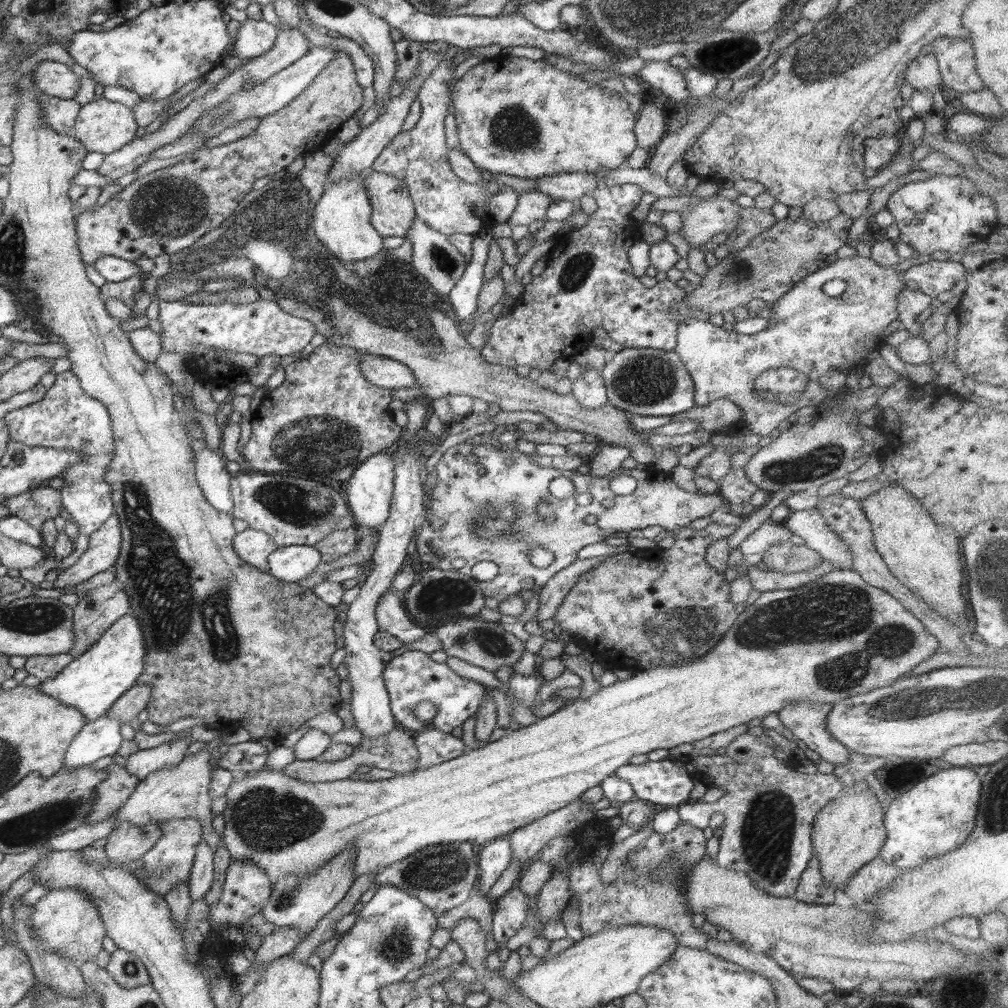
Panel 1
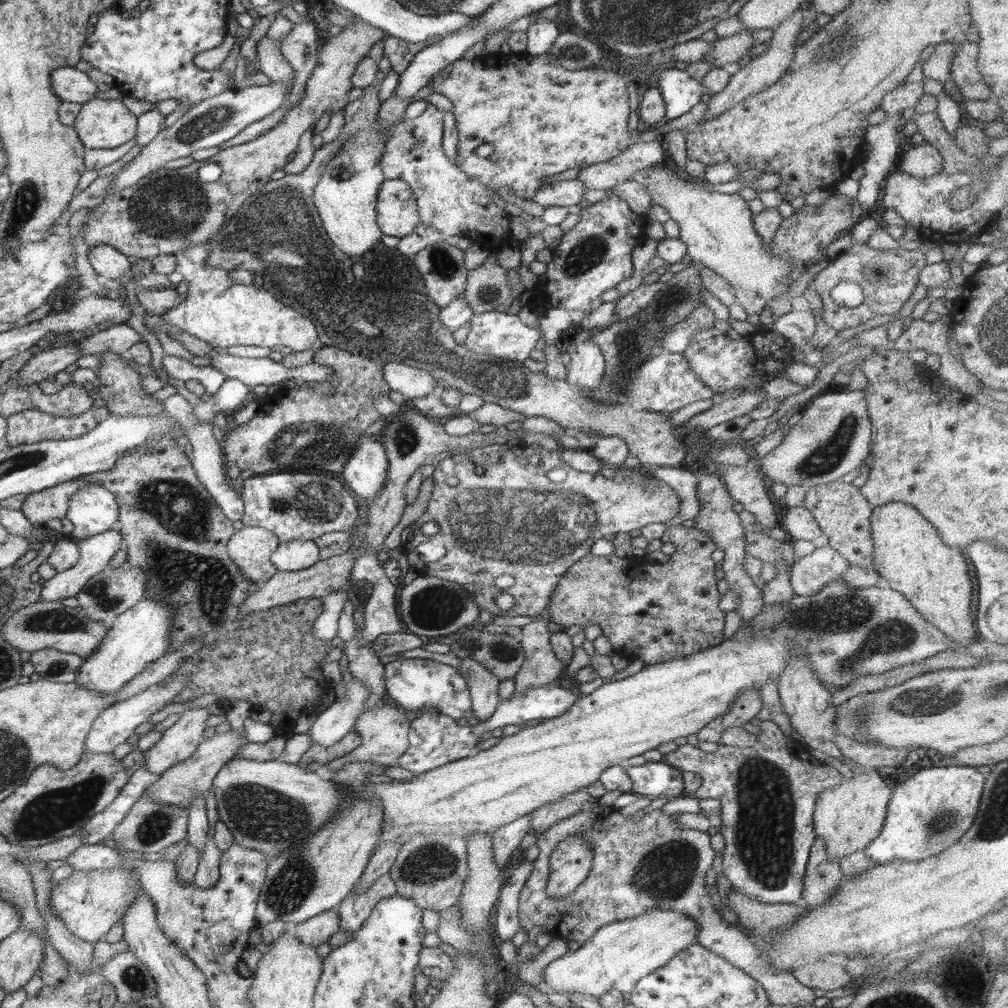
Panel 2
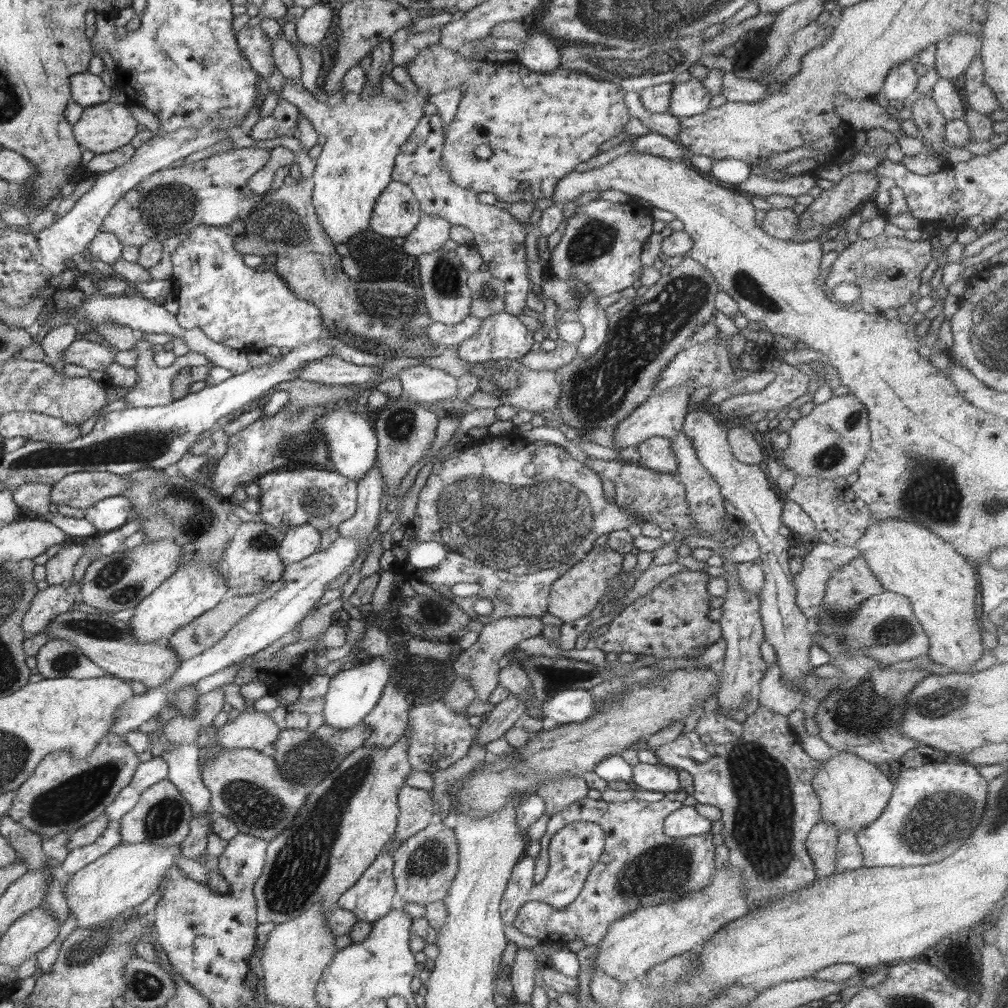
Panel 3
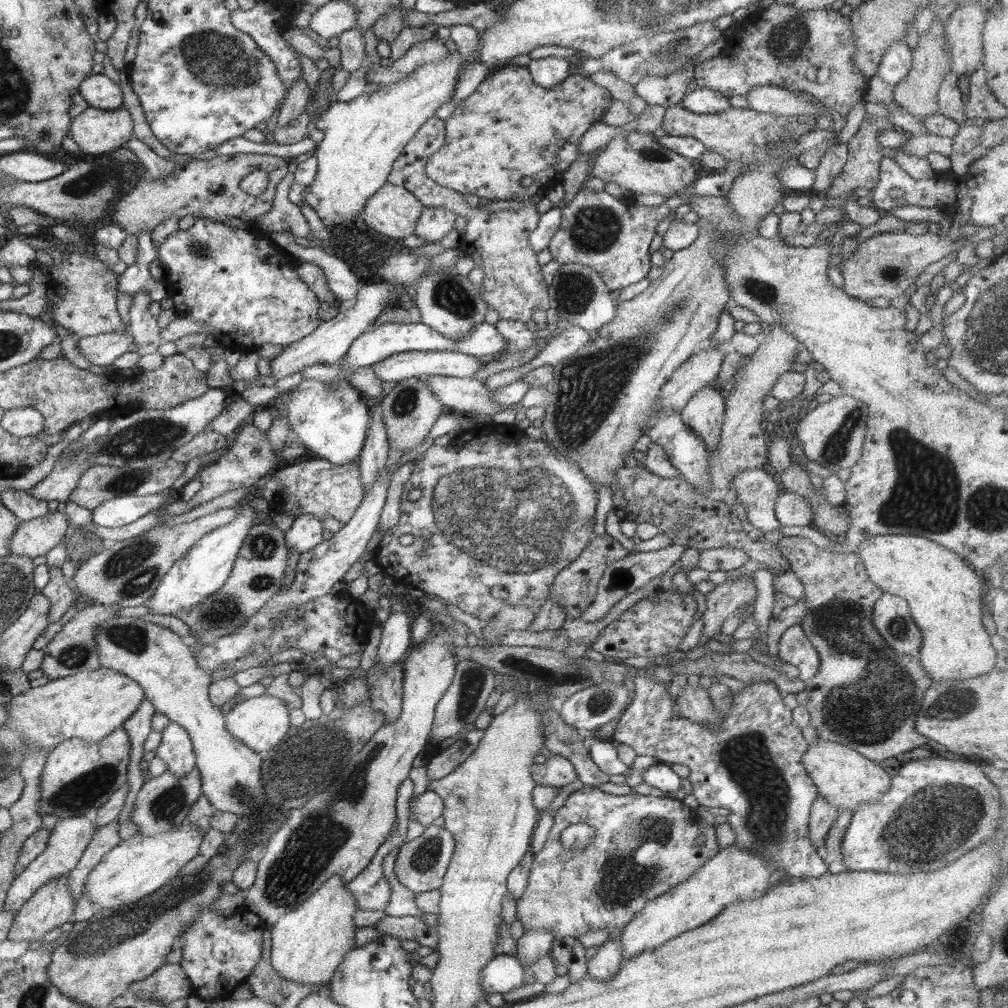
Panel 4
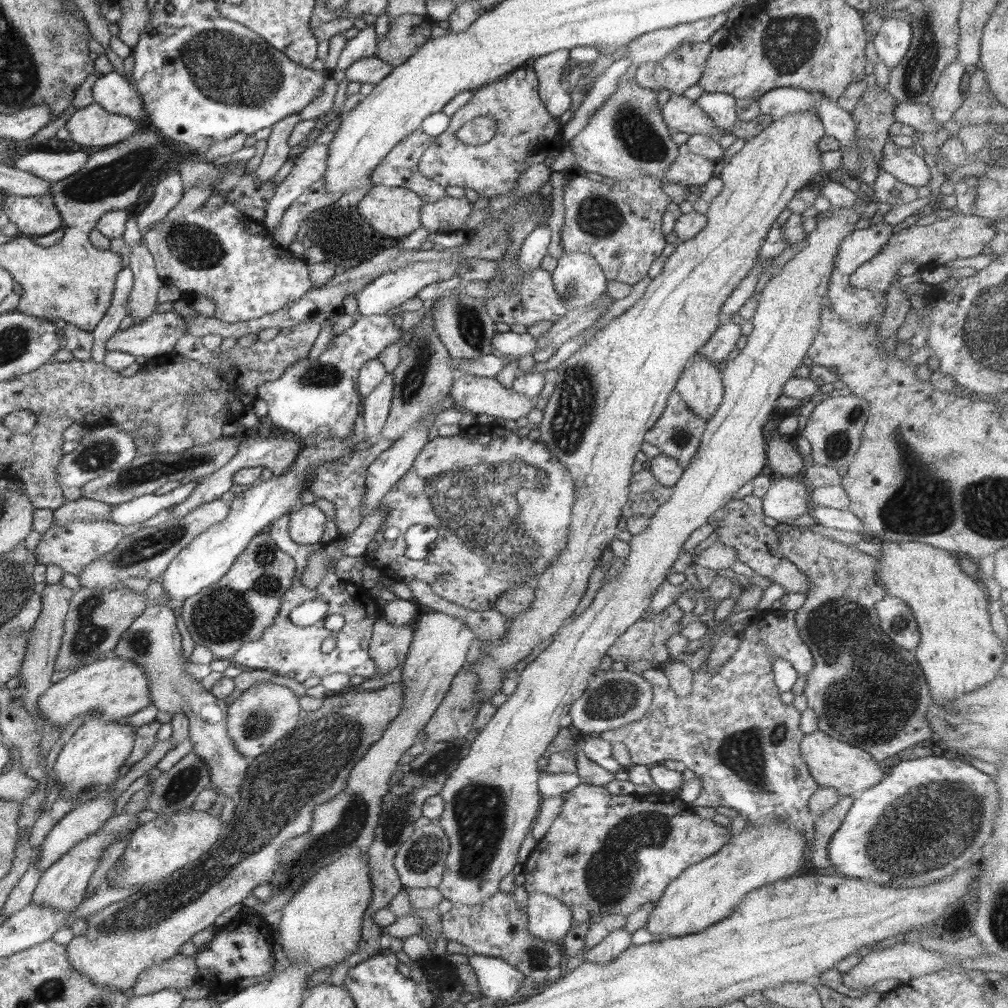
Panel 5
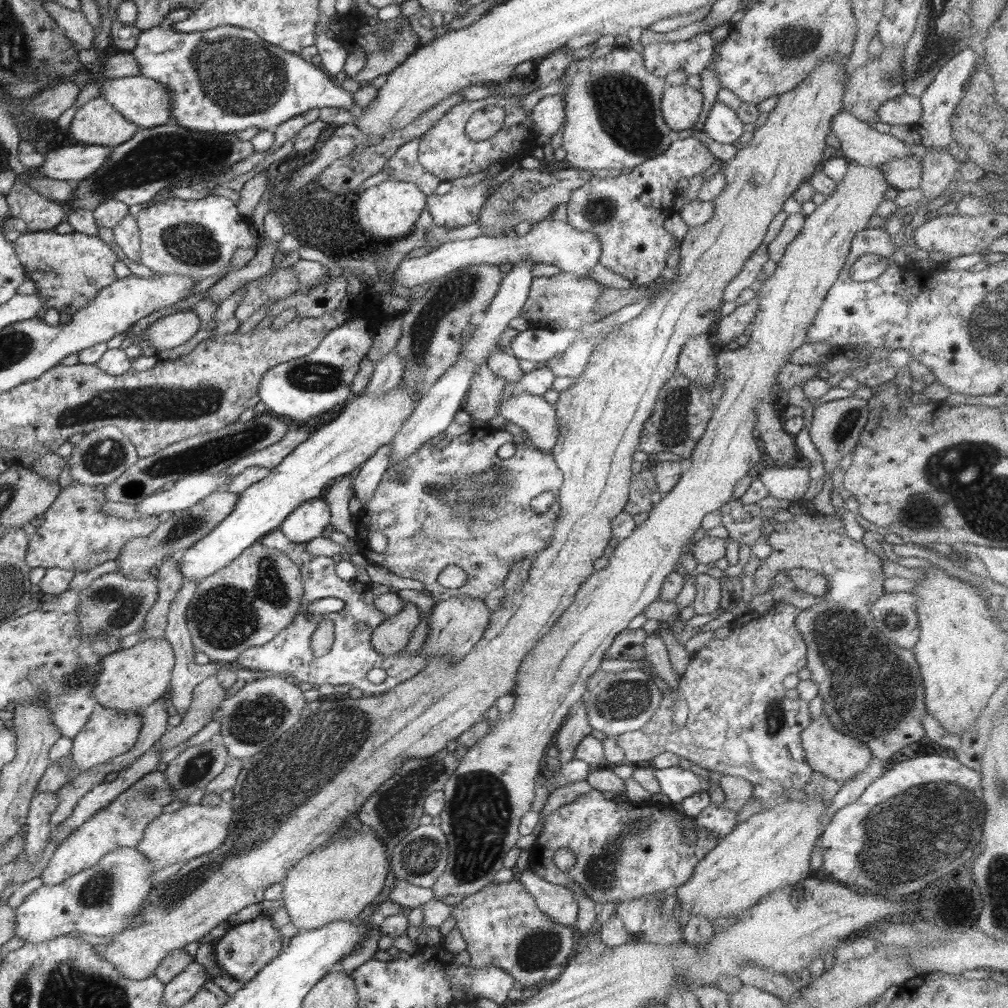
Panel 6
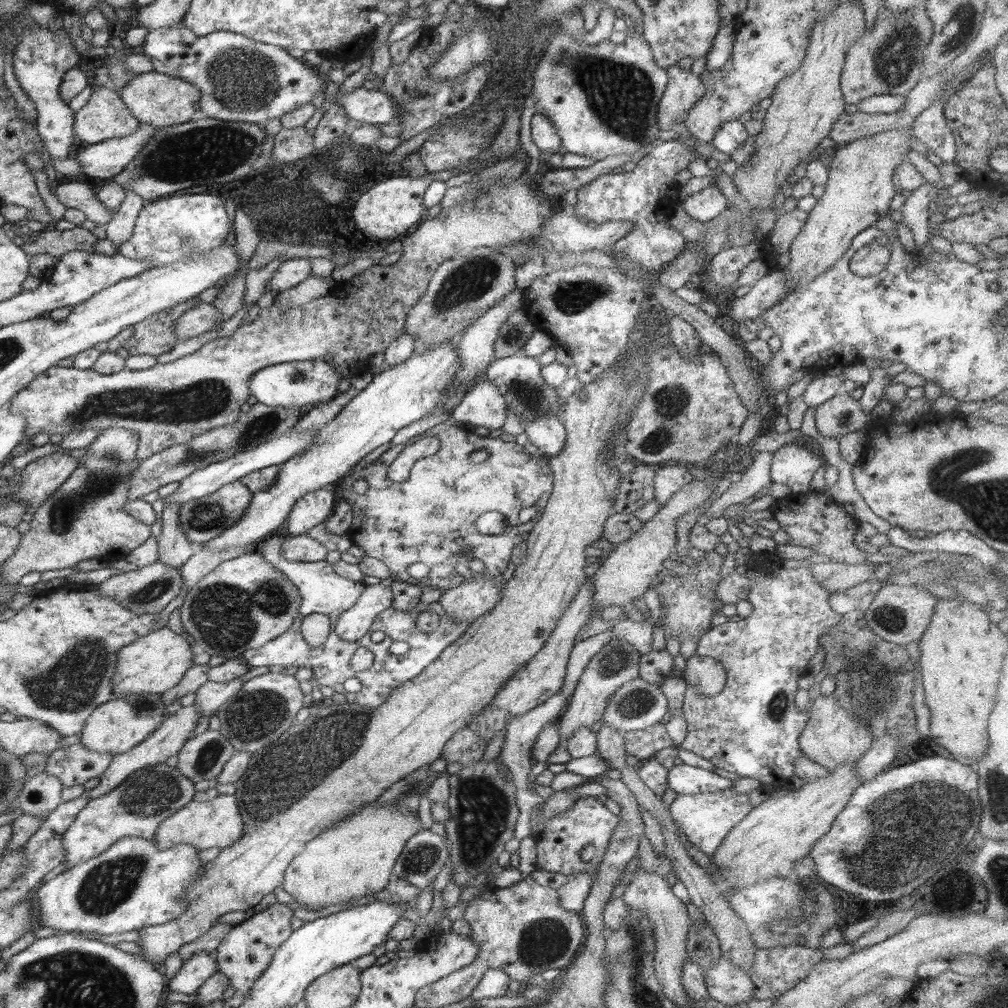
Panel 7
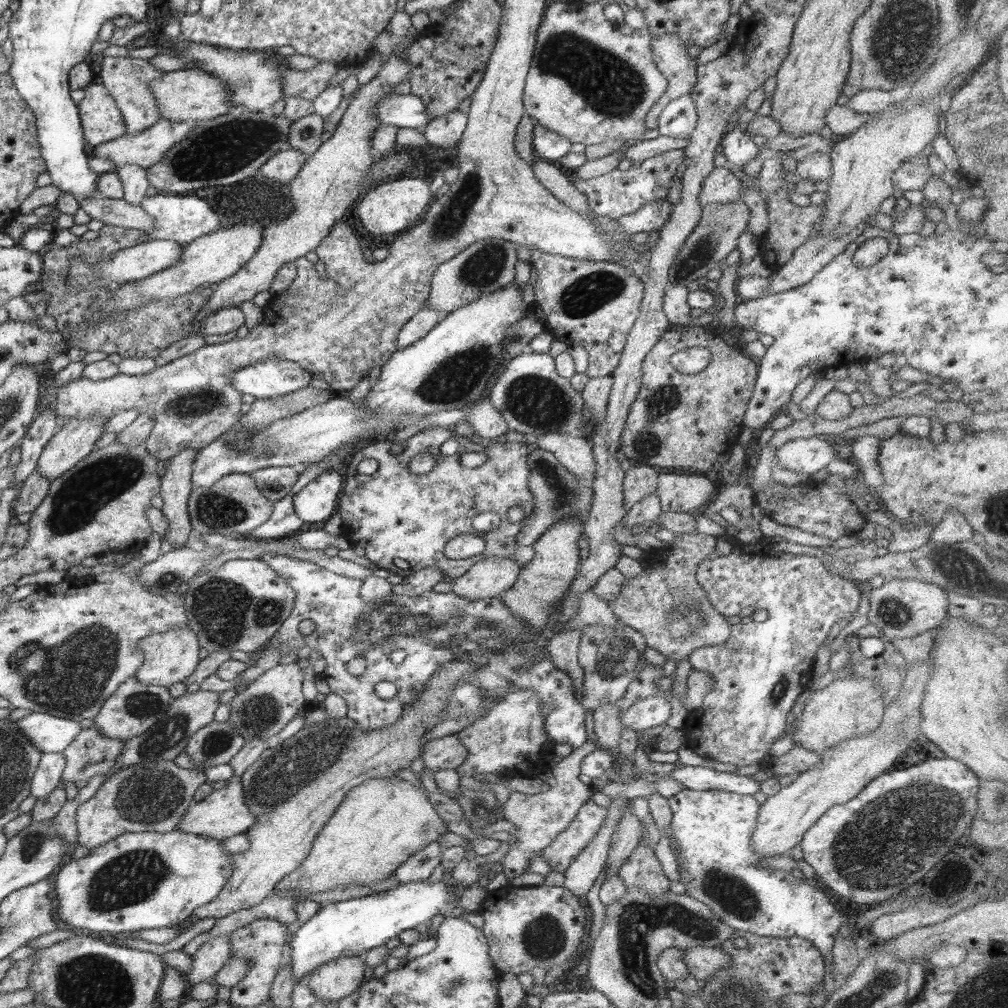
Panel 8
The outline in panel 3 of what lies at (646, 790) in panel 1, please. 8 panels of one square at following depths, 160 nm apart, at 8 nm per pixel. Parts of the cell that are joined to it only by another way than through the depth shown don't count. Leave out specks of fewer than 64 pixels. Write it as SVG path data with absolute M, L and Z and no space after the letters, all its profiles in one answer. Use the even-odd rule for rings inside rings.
M661 763L642 764L633 767L633 787L652 792L680 792L677 769Z

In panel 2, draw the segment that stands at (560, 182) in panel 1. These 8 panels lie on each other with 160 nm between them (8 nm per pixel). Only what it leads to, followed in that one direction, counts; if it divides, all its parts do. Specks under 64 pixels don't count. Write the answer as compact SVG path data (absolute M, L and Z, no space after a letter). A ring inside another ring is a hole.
M660 138L649 140L646 143L641 139L630 146L630 148L626 148L617 158L611 158L610 160L581 168L577 179L581 180L587 189L604 191L607 188L610 189L617 184L630 180L640 170L663 164L664 156L666 154L664 154L664 149L662 149Z

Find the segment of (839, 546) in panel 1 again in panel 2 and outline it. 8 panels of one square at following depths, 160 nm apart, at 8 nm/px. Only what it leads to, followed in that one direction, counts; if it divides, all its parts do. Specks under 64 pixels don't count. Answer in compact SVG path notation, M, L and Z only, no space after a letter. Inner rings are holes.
M804 506L787 509L786 516L782 518L779 526L787 532L789 540L807 540L815 548L829 545L826 533L816 522L814 515Z

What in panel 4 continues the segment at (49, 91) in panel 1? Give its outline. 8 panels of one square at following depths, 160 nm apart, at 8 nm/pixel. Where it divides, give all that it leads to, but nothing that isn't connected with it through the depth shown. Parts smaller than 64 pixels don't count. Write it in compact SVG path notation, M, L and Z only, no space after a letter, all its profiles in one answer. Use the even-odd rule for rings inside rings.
M103 72L84 79L80 87L80 95L89 107L109 111L123 106L123 92Z

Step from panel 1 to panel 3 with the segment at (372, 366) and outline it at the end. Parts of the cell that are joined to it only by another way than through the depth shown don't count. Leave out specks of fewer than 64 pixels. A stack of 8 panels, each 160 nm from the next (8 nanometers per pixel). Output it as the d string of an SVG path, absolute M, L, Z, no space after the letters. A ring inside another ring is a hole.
M417 365L404 367L396 377L402 383L403 392L416 402L429 405L458 399L458 378L445 370Z

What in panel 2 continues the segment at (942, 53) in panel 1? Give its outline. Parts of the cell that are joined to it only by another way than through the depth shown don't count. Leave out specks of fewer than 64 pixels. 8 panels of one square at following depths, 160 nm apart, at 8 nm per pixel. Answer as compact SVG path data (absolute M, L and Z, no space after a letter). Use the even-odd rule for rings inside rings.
M959 43L951 62L952 80L964 99L986 100L992 94L977 67L978 53L976 43Z

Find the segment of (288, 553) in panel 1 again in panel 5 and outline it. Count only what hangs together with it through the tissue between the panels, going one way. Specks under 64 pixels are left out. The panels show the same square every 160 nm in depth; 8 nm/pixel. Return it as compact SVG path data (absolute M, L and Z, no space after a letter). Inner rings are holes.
M300 504L298 511L289 513L289 533L292 540L299 545L314 545L320 543L326 514L315 504Z

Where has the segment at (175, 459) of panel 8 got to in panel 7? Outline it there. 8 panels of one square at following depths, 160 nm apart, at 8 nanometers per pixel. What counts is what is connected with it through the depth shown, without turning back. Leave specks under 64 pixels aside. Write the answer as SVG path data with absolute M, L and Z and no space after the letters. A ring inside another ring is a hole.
M166 504L162 512L162 533L158 537L159 560L182 568L199 550L199 543L190 542L179 525L179 508L182 504Z

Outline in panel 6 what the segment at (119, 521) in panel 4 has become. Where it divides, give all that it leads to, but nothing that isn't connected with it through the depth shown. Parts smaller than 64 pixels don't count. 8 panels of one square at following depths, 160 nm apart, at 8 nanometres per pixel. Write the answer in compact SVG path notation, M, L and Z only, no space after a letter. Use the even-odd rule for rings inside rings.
M223 470L216 472L216 474L197 474L190 475L182 478L175 483L170 490L160 490L152 493L150 496L144 498L142 502L136 505L137 511L146 518L155 519L162 512L176 512L183 511L191 506L194 506L197 502L200 502L203 498L206 498L214 491L223 490L224 487L234 480L232 475L224 475Z

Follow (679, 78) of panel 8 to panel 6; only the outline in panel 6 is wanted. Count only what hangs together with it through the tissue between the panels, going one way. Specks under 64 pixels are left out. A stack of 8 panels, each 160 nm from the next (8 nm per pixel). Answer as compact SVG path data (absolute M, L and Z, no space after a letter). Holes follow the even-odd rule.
M666 84L661 98L661 111L666 124L674 131L694 128L703 109L703 94L700 90L682 84Z

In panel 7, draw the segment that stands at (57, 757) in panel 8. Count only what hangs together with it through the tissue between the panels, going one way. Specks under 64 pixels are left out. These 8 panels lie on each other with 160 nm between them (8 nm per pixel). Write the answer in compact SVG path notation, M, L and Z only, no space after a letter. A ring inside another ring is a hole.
M43 770L26 781L14 802L23 814L46 817L63 803L63 787L61 780Z

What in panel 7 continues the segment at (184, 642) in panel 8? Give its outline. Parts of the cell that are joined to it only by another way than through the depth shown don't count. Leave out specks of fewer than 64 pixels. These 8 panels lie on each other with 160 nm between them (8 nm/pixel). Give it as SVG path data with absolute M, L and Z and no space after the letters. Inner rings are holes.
M167 626L149 632L146 636L140 637L118 652L114 698L141 693L160 695L171 691L172 688L176 687L176 684L180 683L180 680L183 680L194 665L192 656L196 653L197 651L190 649L190 643L186 641L183 635L174 633Z

